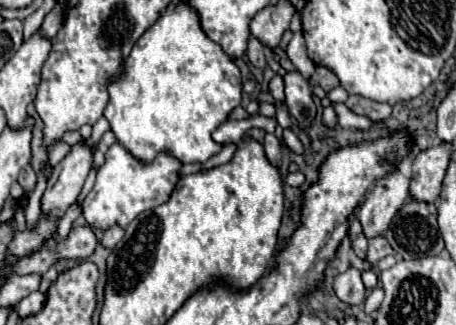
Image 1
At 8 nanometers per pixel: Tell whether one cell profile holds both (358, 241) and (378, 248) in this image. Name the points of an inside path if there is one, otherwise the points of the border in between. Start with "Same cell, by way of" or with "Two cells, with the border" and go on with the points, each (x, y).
Two cells, with the border (366, 261), (368, 252), (368, 241)

